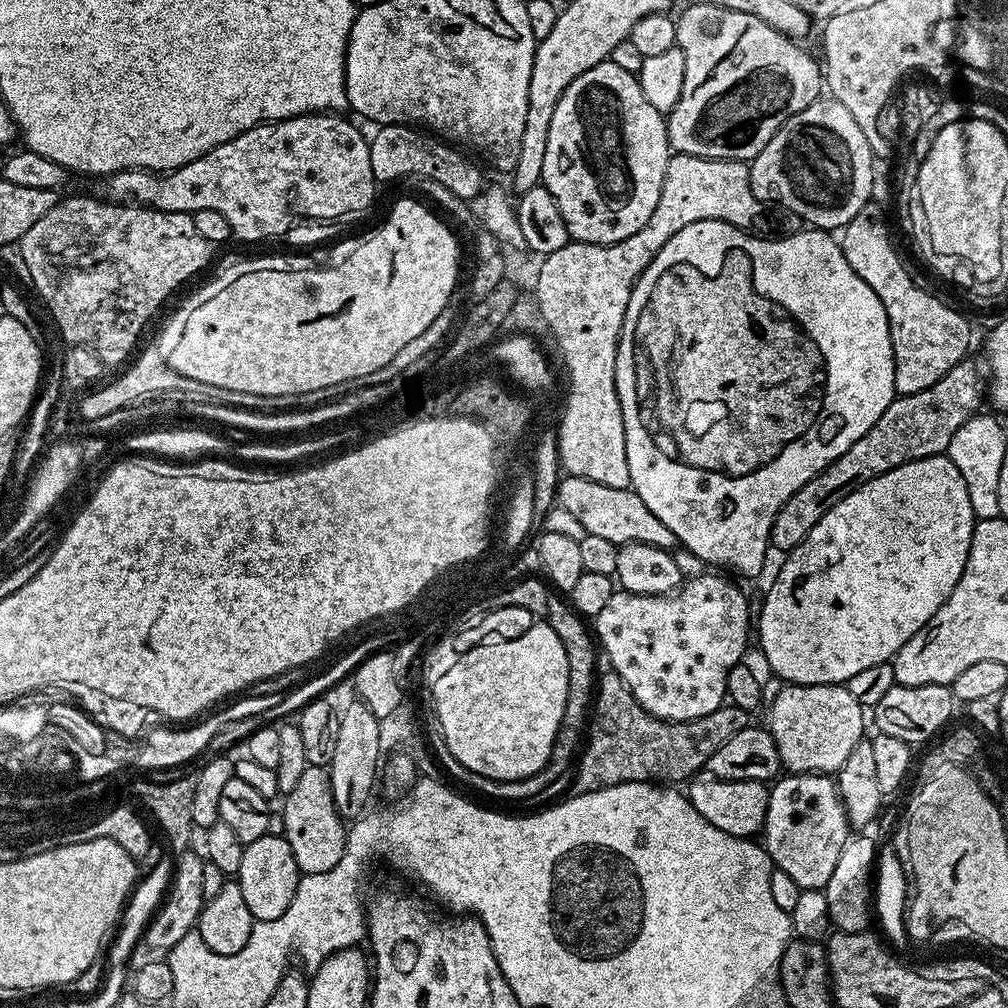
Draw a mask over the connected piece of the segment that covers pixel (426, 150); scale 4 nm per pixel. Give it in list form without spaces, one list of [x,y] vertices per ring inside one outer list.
[[[385,124],[377,127],[375,131],[376,137],[373,135],[369,139],[368,149],[370,150],[370,170],[374,170],[374,178],[377,182],[400,180],[403,176],[416,176],[415,178],[423,178],[425,180],[437,180],[439,184],[446,186],[446,190],[451,190],[453,194],[458,194],[458,198],[469,202],[479,196],[485,187],[486,181],[484,181],[483,174],[480,173],[479,166],[471,164],[463,156],[465,153],[459,147],[453,146],[451,143],[445,142],[435,135],[425,134],[423,131],[406,124]]]

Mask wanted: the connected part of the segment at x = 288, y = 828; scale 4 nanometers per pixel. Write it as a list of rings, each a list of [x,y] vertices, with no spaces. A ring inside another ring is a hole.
[[[309,766],[302,770],[302,778],[298,778],[294,790],[283,797],[285,822],[283,837],[290,850],[294,850],[294,862],[300,867],[303,875],[322,874],[322,870],[331,870],[338,858],[344,853],[346,839],[346,821],[334,806],[334,794],[330,786],[330,774],[327,768]]]

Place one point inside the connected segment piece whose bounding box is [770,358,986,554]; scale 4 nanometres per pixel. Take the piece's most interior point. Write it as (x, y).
(913, 427)

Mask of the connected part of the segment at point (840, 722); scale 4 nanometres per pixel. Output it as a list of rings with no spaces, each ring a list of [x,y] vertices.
[[[788,684],[781,687],[780,693],[770,701],[768,721],[766,727],[771,732],[778,748],[778,758],[781,765],[789,773],[819,772],[821,774],[835,774],[840,771],[842,762],[858,746],[860,740],[865,739],[864,716],[866,709],[850,694],[847,686],[839,684]]]

